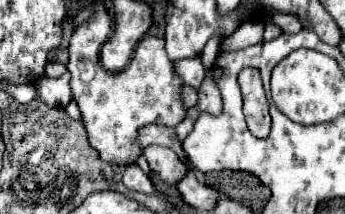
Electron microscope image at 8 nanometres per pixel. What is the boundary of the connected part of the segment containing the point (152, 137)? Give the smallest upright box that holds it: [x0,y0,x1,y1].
[137,125,185,161]

